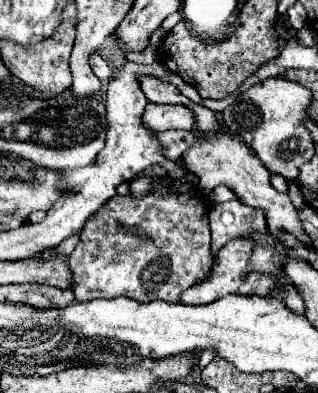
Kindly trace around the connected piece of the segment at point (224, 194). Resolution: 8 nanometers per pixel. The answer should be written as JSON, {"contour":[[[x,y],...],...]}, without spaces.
{"contour":[[[217,185],[211,193],[213,193],[215,203],[223,203],[223,201],[229,201],[229,199],[237,199],[237,195],[231,189],[227,189],[225,185]]]}

